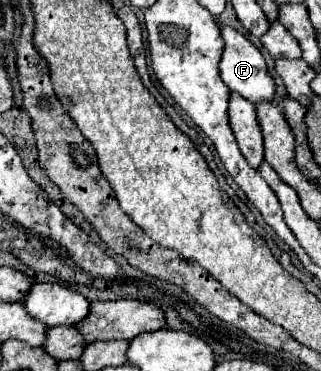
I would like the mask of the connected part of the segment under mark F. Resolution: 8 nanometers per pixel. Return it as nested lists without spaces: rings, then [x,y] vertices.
[[[222,25],[220,27],[220,35],[224,41],[224,51],[220,57],[220,77],[222,81],[228,85],[230,91],[236,91],[238,95],[242,95],[244,99],[248,99],[250,103],[258,103],[258,101],[270,101],[274,95],[274,81],[268,75],[266,69],[266,61],[262,57],[262,53],[236,29]]]

